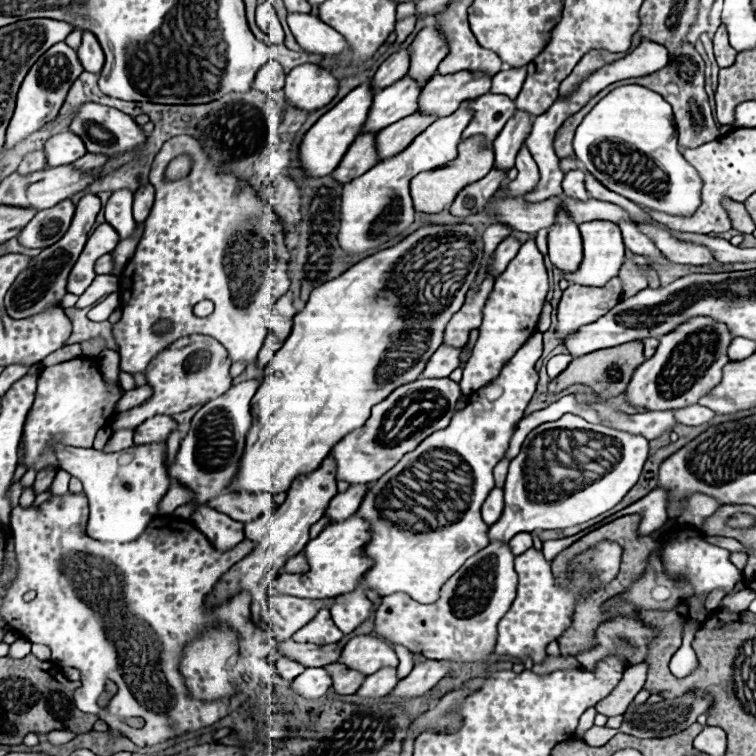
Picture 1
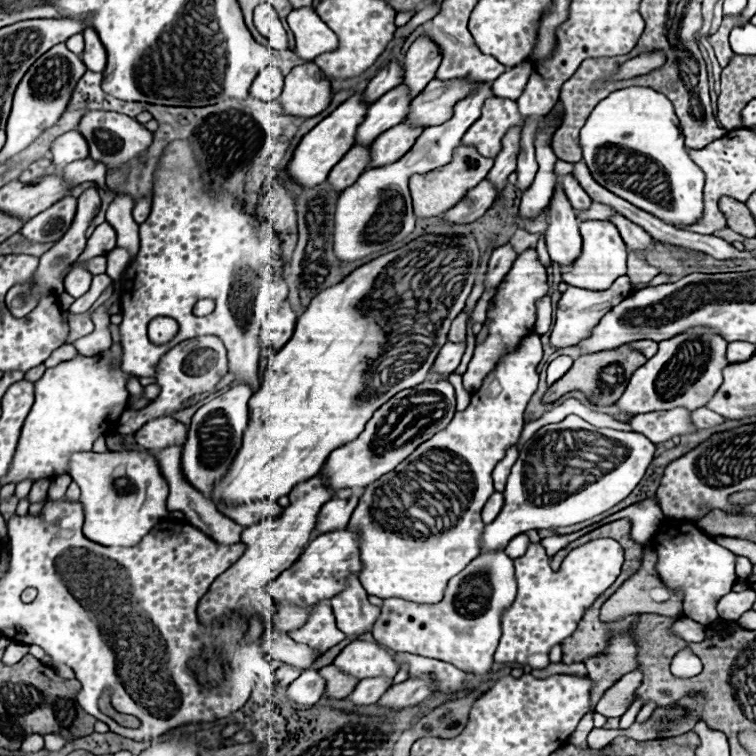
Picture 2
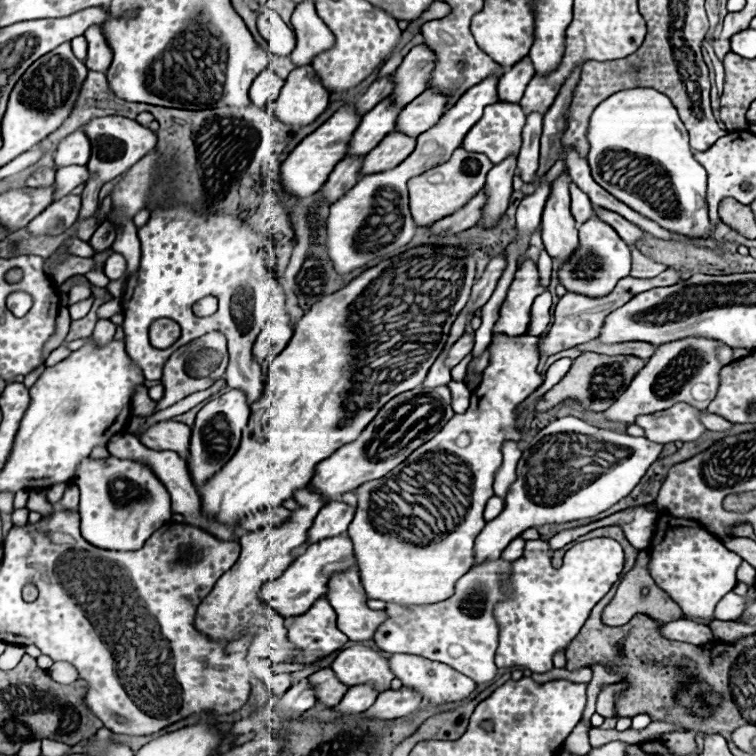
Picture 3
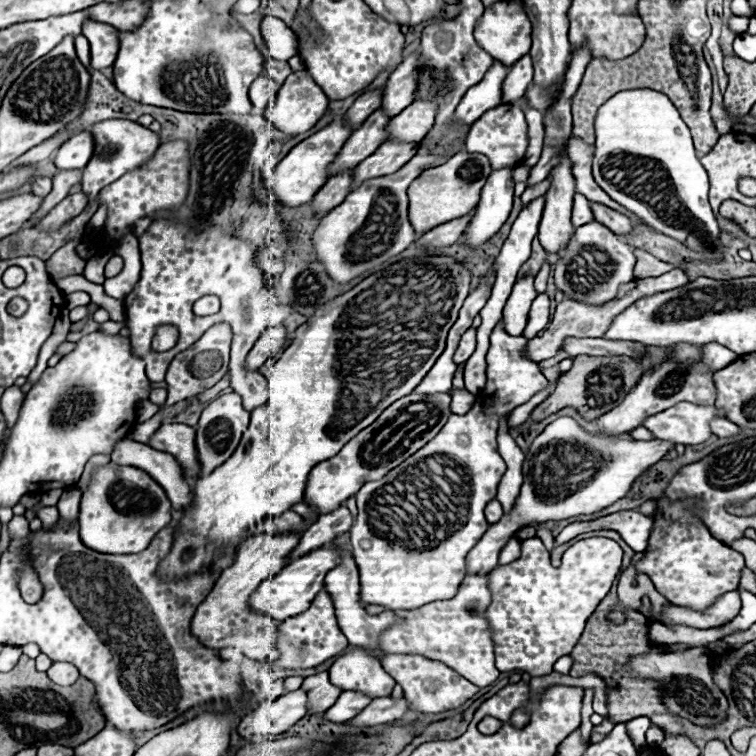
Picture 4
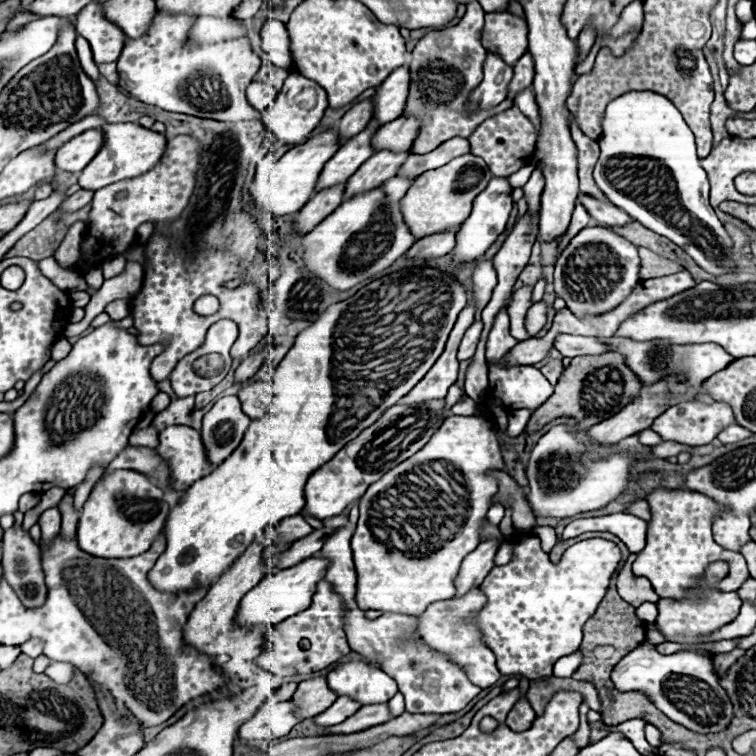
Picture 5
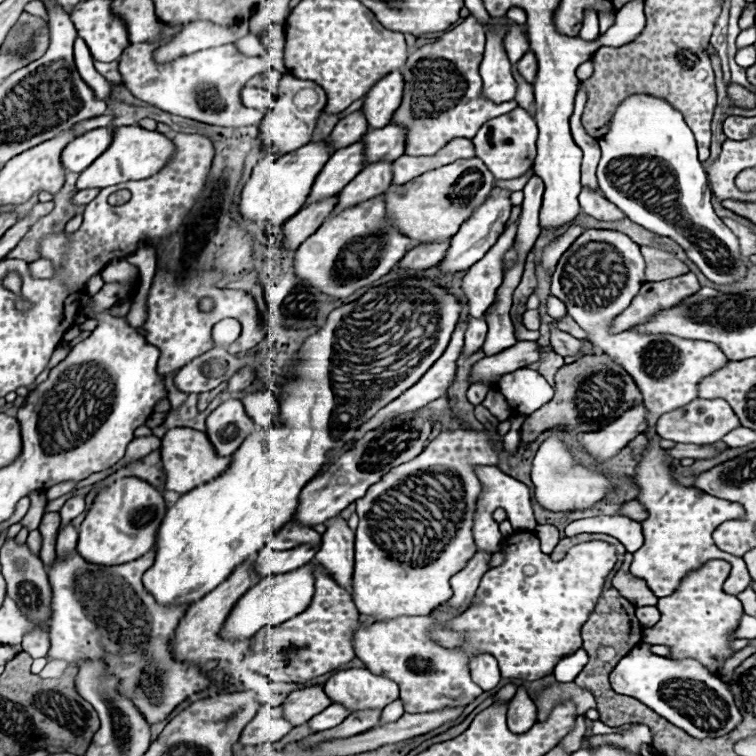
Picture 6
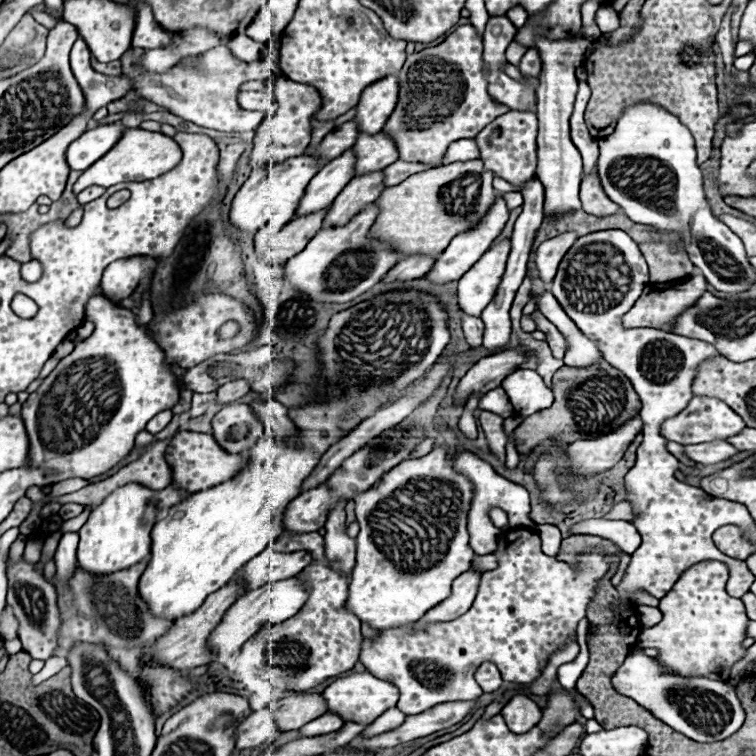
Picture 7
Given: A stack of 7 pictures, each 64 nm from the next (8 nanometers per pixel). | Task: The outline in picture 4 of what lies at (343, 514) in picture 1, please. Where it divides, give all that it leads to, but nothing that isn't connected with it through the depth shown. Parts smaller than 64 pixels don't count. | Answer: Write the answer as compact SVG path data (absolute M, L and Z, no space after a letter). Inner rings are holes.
M340 506L338 510L332 510L330 514L320 514L314 524L302 534L302 542L292 550L288 560L296 560L304 554L308 554L314 548L320 548L322 544L332 542L338 538L338 534L344 534L350 530L354 518L346 506Z

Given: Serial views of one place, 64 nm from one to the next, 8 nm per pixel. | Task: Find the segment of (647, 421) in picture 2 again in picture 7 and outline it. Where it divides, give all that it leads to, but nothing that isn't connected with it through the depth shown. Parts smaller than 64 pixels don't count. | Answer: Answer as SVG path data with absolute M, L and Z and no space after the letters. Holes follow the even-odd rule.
M694 396L688 402L686 410L682 410L674 418L666 418L666 422L662 422L660 432L666 440L678 442L678 444L702 444L702 442L726 440L728 436L734 436L744 428L746 428L746 424L742 422L742 418L734 410L730 410L730 406L726 406L722 400L708 398L708 396Z

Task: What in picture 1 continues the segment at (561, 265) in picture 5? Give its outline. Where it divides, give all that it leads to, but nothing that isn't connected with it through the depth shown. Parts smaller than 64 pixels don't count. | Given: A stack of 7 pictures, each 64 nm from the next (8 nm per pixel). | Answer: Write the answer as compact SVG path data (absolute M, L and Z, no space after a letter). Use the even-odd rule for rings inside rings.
M592 220L592 222L580 224L578 228L580 228L580 234L584 240L584 260L582 260L578 272L564 274L564 278L570 282L576 282L576 284L584 284L584 286L604 286L610 278L618 276L620 266L624 262L624 242L622 242L618 224L608 222L608 220Z

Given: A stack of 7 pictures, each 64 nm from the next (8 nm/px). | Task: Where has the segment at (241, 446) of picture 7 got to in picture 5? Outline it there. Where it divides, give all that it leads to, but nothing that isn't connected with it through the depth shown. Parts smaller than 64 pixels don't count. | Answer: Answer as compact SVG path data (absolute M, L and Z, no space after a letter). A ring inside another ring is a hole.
M236 396L220 398L202 418L202 444L210 464L224 462L238 448L250 418L242 412Z

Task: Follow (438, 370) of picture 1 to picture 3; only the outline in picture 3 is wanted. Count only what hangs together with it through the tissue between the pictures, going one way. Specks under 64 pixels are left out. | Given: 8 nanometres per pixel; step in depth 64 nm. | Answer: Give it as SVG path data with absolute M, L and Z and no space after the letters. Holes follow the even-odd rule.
M464 334L456 344L452 344L452 346L448 348L444 364L446 364L448 368L454 368L454 366L456 366L456 364L458 364L458 362L472 350L472 346L474 346L472 336L470 336L470 334Z

